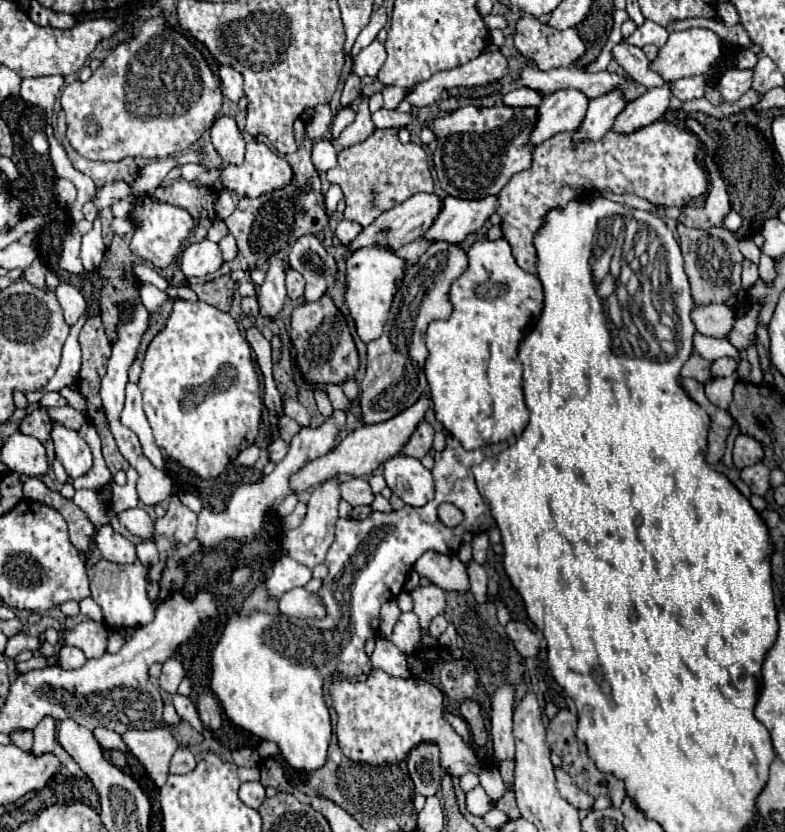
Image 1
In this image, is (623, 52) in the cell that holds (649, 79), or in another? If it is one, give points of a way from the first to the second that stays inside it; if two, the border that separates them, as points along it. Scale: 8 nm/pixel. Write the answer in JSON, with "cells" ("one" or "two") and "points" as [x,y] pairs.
{"cells":"one","points":[[623,62]]}

